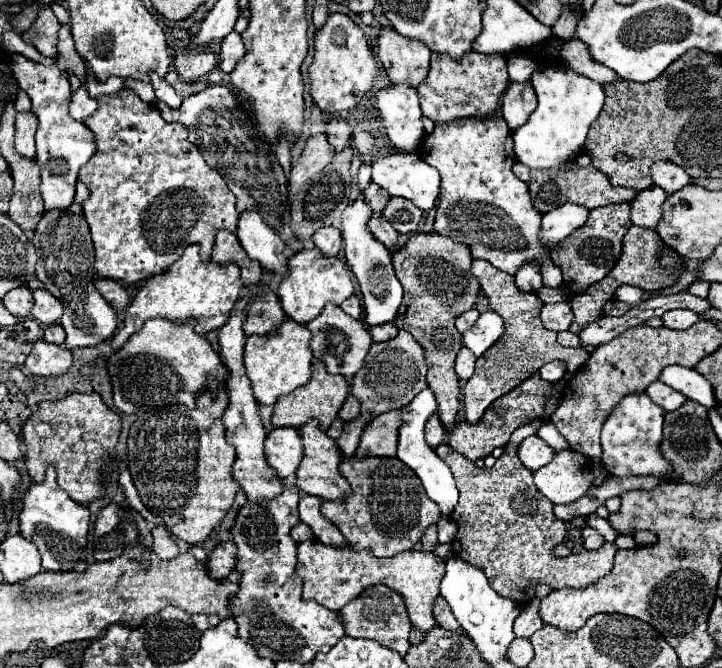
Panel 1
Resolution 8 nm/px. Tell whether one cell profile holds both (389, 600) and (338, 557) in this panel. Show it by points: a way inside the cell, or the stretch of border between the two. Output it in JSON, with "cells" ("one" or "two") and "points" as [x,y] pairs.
{"cells":"two","points":[[339,613],[349,602],[361,596],[367,588],[385,585],[401,595],[413,629]]}

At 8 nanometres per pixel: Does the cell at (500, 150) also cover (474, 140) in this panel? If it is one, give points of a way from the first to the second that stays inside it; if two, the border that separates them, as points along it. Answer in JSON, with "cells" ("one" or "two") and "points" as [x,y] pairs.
{"cells":"one","points":[[490,140]]}

